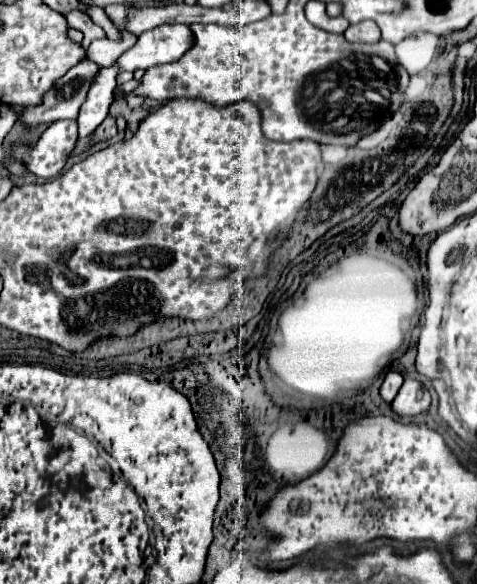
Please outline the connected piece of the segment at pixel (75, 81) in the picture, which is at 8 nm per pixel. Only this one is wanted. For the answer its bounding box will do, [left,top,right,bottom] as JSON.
[21,61,99,127]

